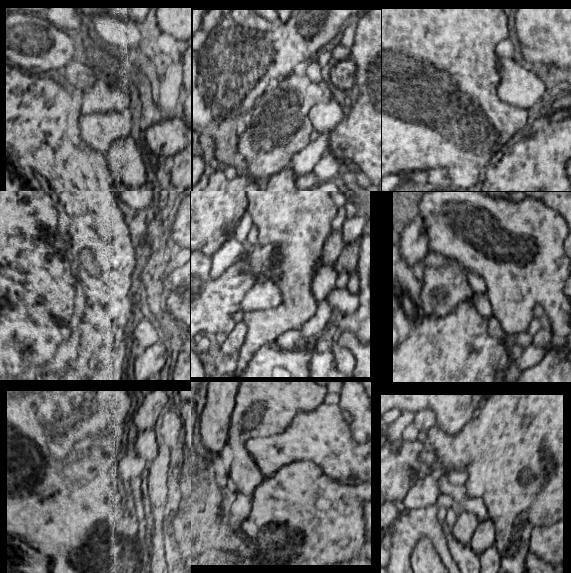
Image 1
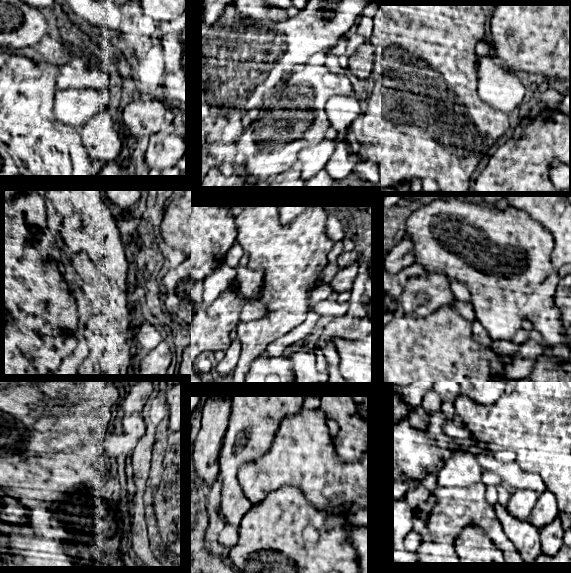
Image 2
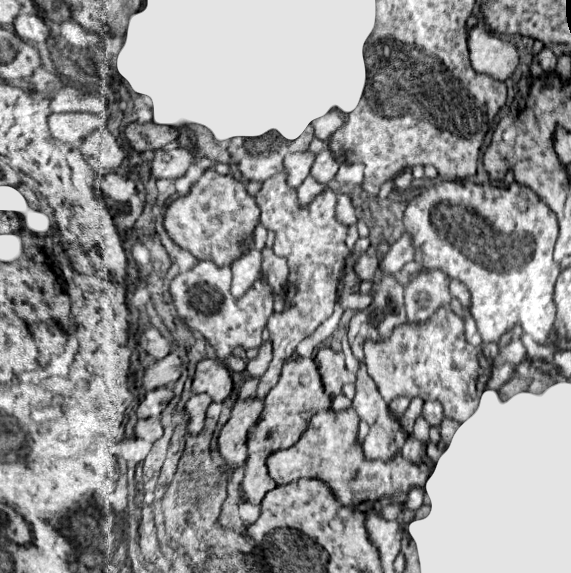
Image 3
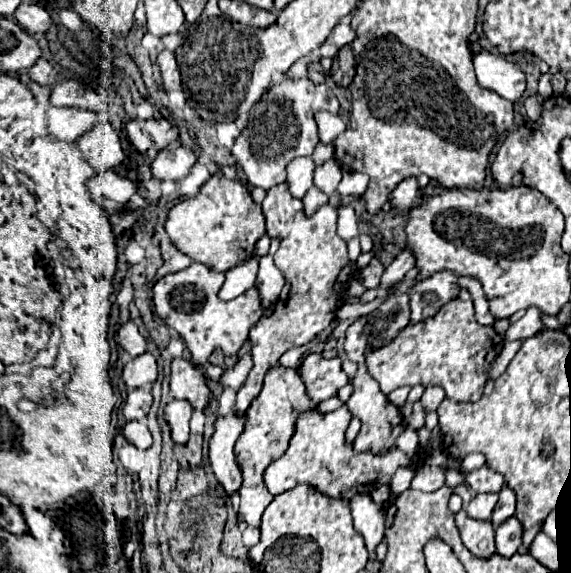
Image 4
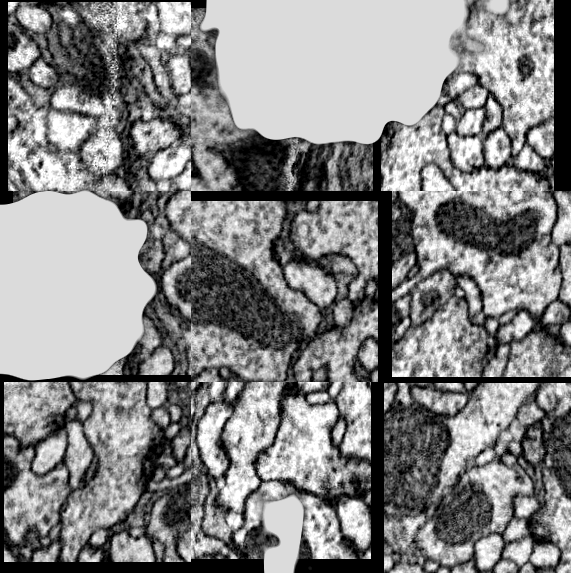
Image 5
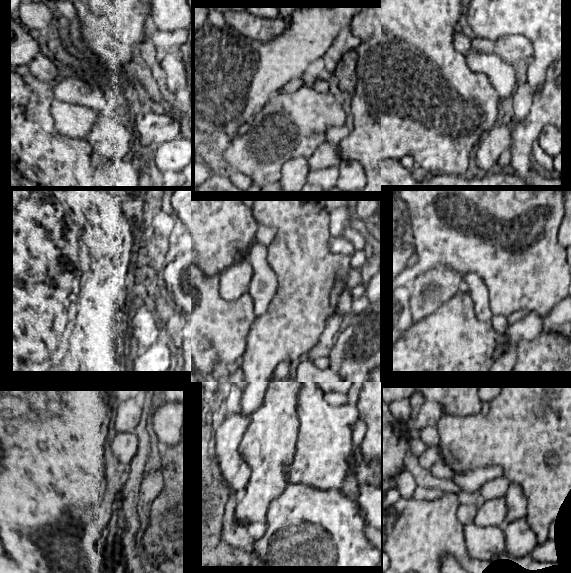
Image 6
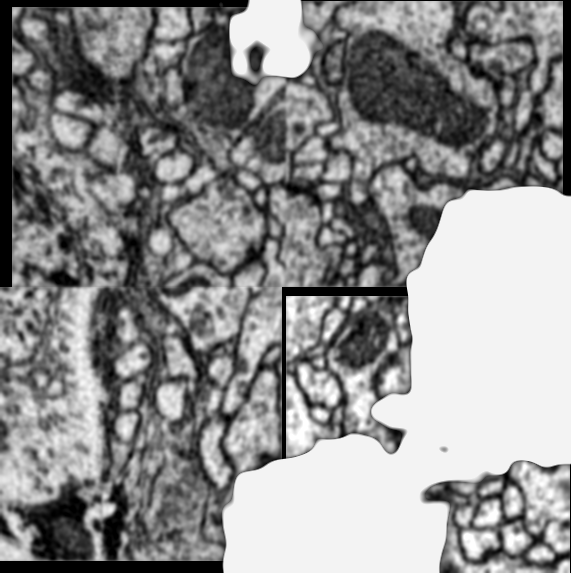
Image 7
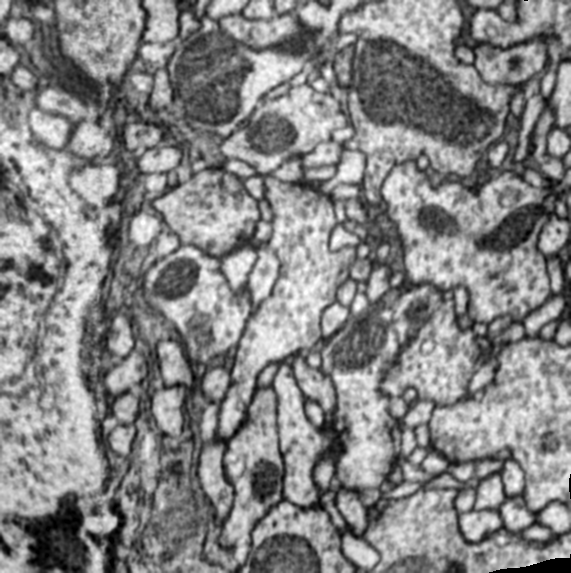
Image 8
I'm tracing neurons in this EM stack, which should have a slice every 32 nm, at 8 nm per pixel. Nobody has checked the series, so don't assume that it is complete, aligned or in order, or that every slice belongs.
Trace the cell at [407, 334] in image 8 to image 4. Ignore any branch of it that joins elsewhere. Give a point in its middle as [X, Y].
[430, 295]

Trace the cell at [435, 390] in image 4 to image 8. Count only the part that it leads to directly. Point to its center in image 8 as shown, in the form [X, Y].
[421, 412]

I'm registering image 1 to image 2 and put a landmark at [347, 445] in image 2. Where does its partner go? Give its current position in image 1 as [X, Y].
[360, 432]

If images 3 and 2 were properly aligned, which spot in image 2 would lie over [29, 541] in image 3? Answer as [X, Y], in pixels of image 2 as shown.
[20, 522]

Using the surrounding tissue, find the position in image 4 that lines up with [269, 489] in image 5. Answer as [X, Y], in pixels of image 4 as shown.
[281, 502]

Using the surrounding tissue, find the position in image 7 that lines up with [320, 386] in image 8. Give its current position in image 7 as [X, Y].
[324, 387]

